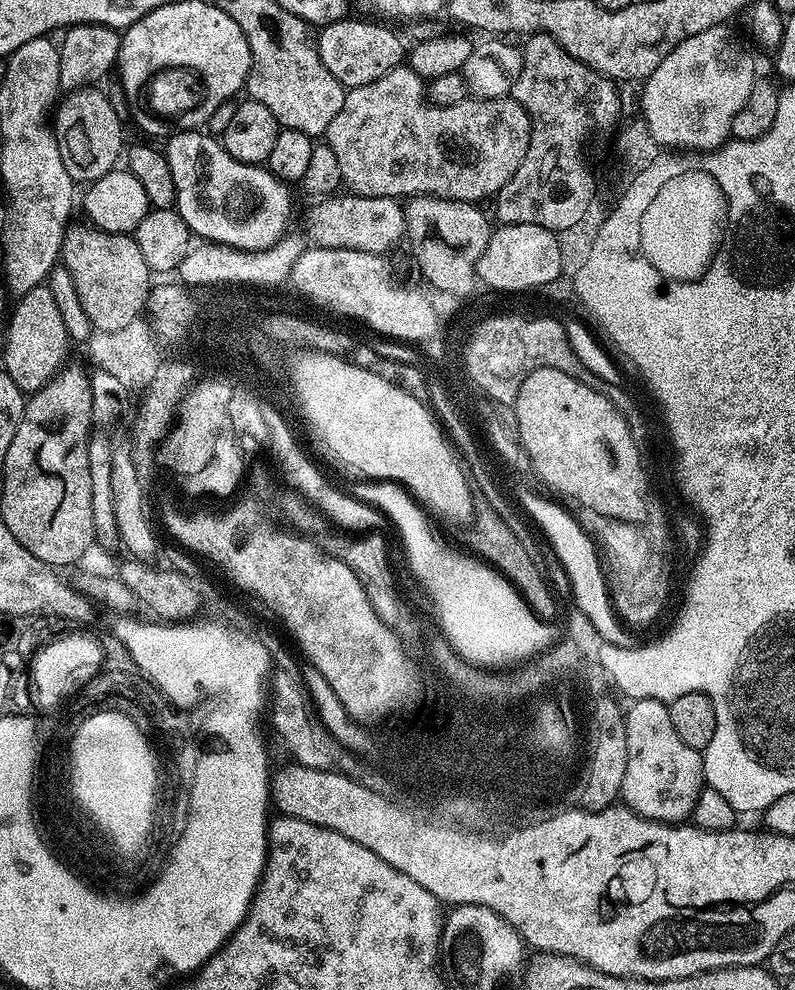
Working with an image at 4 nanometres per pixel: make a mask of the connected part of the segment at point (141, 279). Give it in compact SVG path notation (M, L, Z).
M69 223L64 231L62 263L74 280L81 306L91 327L100 331L121 330L144 311L150 300L150 273L138 242L123 232L107 232L92 227L91 223Z

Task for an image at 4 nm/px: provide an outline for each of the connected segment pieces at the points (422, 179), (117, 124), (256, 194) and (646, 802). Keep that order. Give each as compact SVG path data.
M401 66L382 74L382 78L378 78L366 86L349 88L345 91L342 110L338 110L338 115L335 116L334 122L330 122L326 133L326 142L330 146L330 150L334 150L335 156L338 157L338 166L342 170L342 178L344 179L343 187L349 193L358 196L391 196L393 198L411 198L417 195L437 196L443 200L480 202L483 196L495 197L502 190L502 186L506 186L506 182L510 182L510 178L514 178L514 170L518 170L518 166L522 166L522 158L526 158L526 150L530 146L531 133L532 123L530 118L517 100L508 96L499 96L493 100L469 98L462 101L461 104L439 108L428 103L425 81L421 80L418 74L414 74L412 68Z
M86 85L69 91L57 105L53 125L63 161L73 181L89 184L115 169L119 154L124 150L122 122L111 100L99 87Z
M176 130L167 137L166 155L170 162L170 174L174 174L176 187L176 213L184 219L193 237L213 244L229 244L231 248L243 248L256 252L276 244L285 235L288 215L292 212L292 196L289 185L283 183L267 167L238 162L228 153L215 135L204 130Z
M634 700L627 706L626 776L622 778L620 800L637 816L679 825L691 817L694 802L698 802L698 794L706 786L701 749L686 746L678 738L665 701Z

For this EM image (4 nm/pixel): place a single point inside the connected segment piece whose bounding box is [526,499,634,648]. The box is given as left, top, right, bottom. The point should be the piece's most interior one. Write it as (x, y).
(585, 573)

